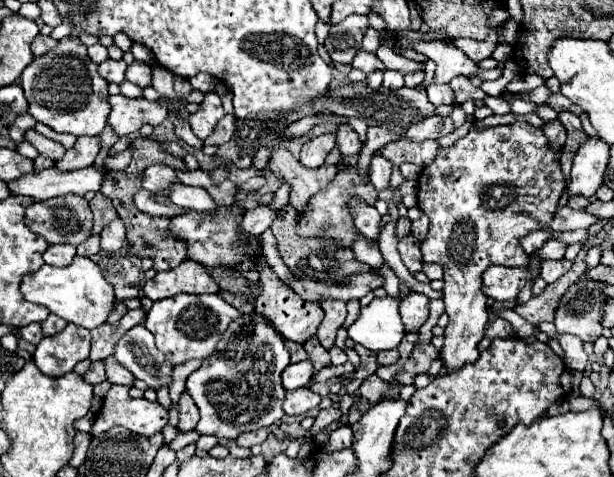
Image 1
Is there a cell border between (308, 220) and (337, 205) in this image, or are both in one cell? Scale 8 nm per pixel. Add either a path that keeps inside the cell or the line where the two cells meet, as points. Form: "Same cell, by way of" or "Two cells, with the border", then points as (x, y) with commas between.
Same cell, by way of (323, 210)

